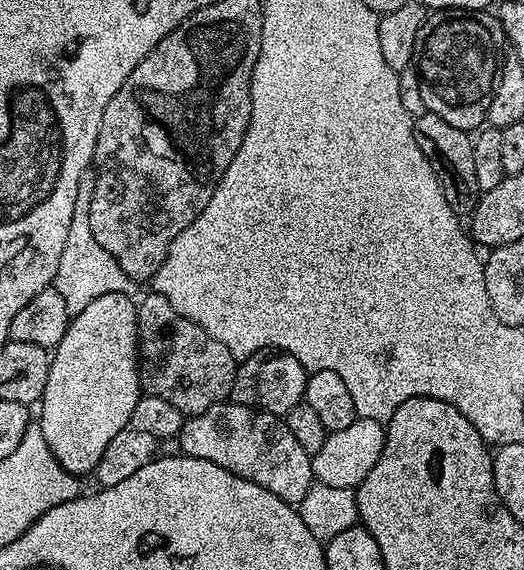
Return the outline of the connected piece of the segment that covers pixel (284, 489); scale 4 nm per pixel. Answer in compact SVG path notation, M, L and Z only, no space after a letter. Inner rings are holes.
M231 400L211 406L206 412L191 415L179 432L181 451L189 458L210 460L210 464L218 464L254 484L258 488L266 488L266 492L274 492L283 502L299 507L300 501L314 484L312 476L312 455L294 440L294 432L290 432L287 421L275 414L265 414L263 410L253 410L251 406L240 406Z

